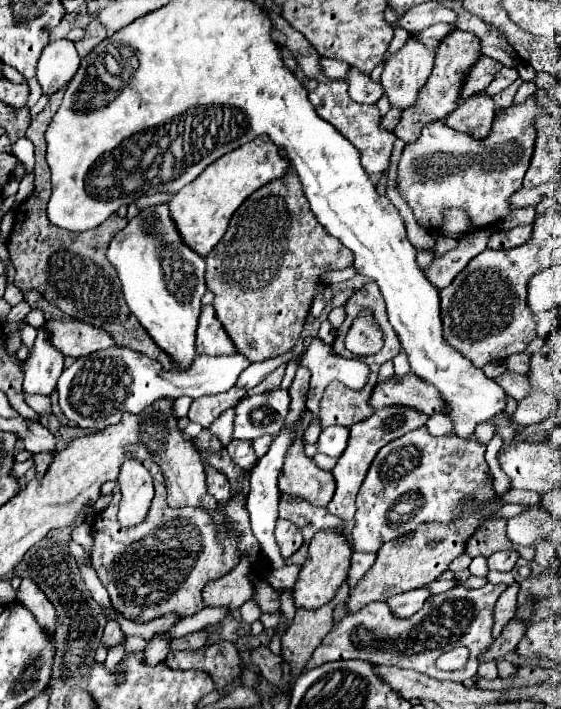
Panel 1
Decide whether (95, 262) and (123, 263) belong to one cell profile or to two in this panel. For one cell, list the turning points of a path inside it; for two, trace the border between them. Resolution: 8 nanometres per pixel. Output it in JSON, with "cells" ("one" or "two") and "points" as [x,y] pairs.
{"cells":"two","points":[[128,219],[125,228],[113,236],[106,251],[106,257],[109,264],[117,271],[125,302],[132,315],[136,317]]}

